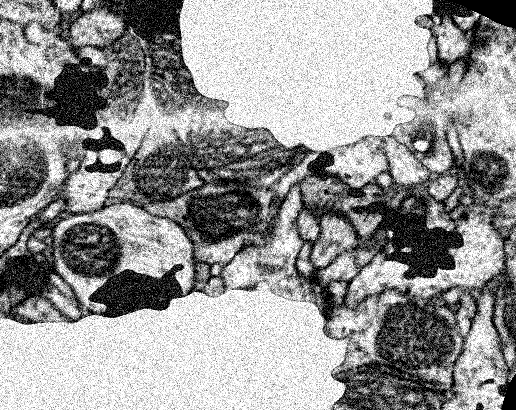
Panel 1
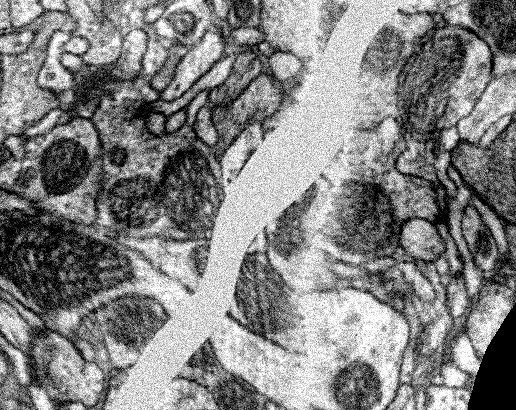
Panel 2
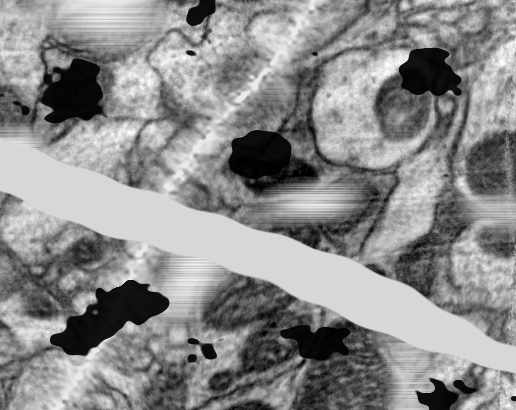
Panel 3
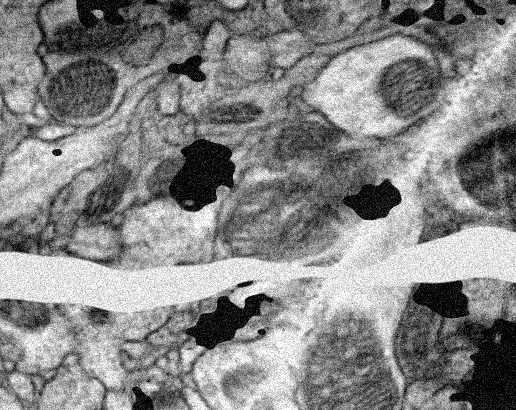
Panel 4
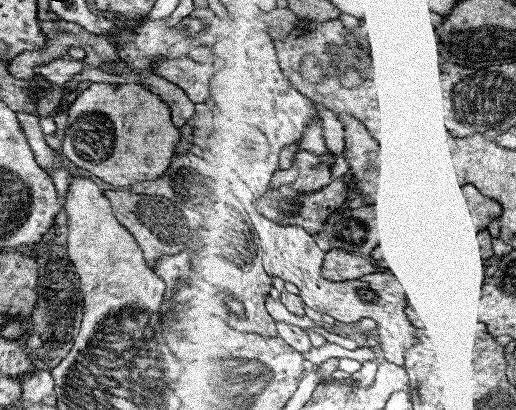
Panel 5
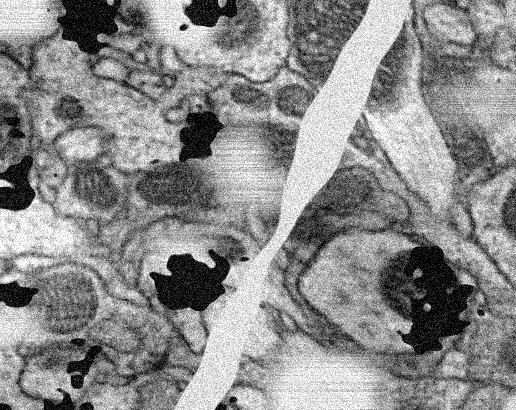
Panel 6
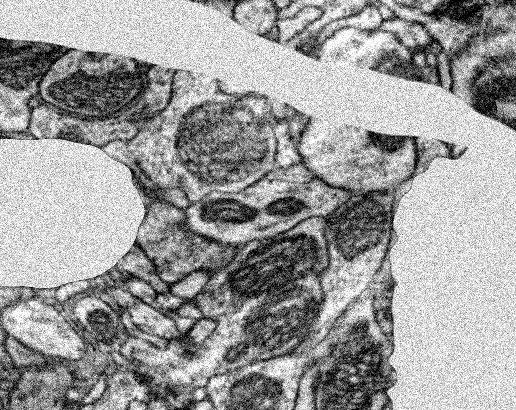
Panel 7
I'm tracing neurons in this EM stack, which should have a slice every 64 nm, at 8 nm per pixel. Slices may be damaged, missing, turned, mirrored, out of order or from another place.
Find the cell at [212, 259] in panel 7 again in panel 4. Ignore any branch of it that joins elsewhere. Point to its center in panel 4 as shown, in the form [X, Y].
[152, 126]

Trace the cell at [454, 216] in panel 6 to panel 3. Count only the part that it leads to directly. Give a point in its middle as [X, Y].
[453, 131]

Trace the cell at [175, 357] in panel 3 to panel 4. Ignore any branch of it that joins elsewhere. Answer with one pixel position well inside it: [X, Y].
[175, 325]

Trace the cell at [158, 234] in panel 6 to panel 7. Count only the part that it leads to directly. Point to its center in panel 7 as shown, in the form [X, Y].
[292, 195]

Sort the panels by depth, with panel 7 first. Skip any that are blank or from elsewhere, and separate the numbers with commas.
7, 2, 3, 1, 5, 4, 6

